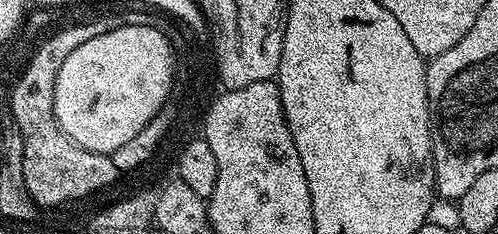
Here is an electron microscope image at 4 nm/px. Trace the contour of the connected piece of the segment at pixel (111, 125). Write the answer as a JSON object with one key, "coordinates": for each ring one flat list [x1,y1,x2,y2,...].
{"coordinates":[[121,26,81,42,57,74,55,116,61,131,87,152,115,153,161,110,175,83,175,63,171,41,151,26]]}

